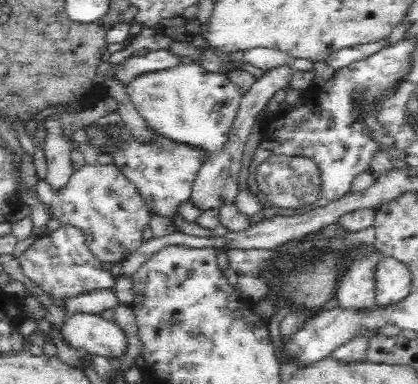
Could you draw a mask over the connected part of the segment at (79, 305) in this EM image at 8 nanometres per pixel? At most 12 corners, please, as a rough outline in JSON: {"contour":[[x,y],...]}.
{"contour":[[112,289],[64,299],[64,311],[100,315],[121,303]]}

